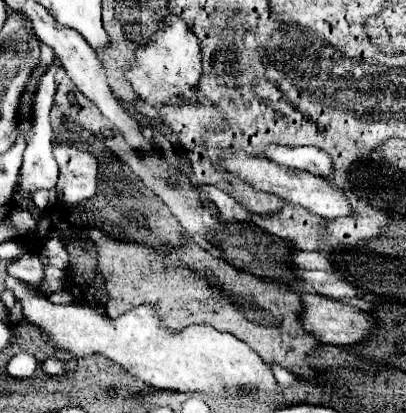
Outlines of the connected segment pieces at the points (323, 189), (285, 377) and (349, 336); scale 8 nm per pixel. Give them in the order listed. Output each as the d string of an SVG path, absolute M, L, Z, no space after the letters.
M222 149L222 165L228 171L236 171L252 187L262 189L262 191L268 191L268 193L276 193L286 203L302 205L310 213L322 215L326 219L356 215L352 203L346 197L346 191L342 191L340 187L336 187L334 183L330 183L326 177L312 175L312 173L298 171L298 169L288 169L288 167L278 165L278 163L272 163L272 161L266 161L266 159L256 159L256 157L246 155L244 151L232 151L232 149Z
M272 365L272 371L279 385L281 386L296 385L297 382L296 377L292 373L284 369L283 367L280 367L279 365Z
M304 293L302 307L304 307L304 315L302 315L304 329L328 345L350 345L350 343L364 341L368 339L368 331L372 331L372 323L376 323L376 317L372 317L368 311L316 293Z

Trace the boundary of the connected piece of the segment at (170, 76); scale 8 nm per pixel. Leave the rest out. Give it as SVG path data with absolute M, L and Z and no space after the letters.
M172 17L166 21L166 27L156 33L150 45L140 47L136 53L138 63L132 67L126 77L132 81L134 91L152 107L180 107L186 103L188 93L194 93L198 81L204 77L202 73L202 49L198 37L188 29L188 25L180 17Z

